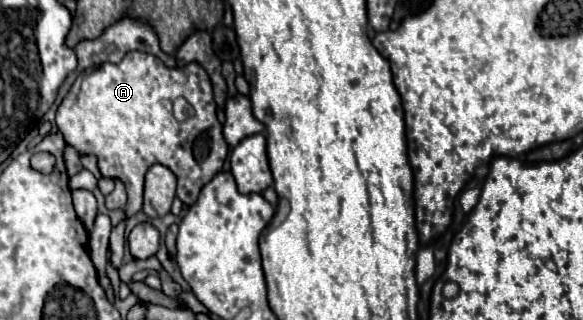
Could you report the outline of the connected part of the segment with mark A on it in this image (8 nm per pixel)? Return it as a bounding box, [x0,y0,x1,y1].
[55,51,229,217]

